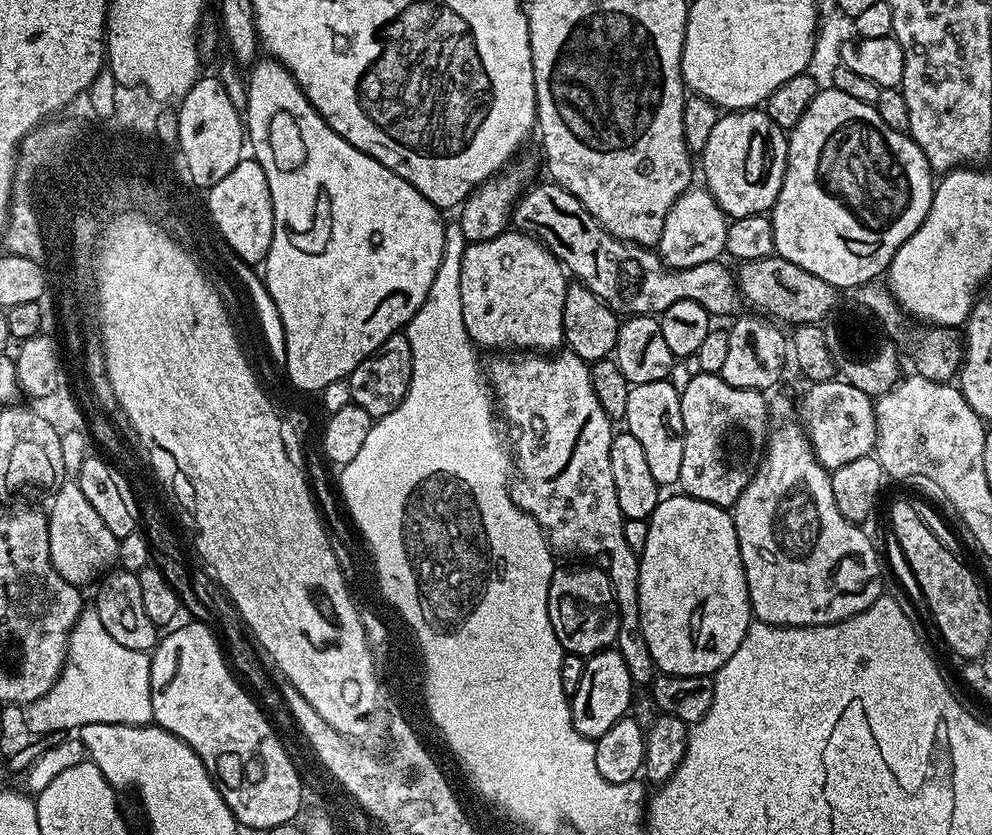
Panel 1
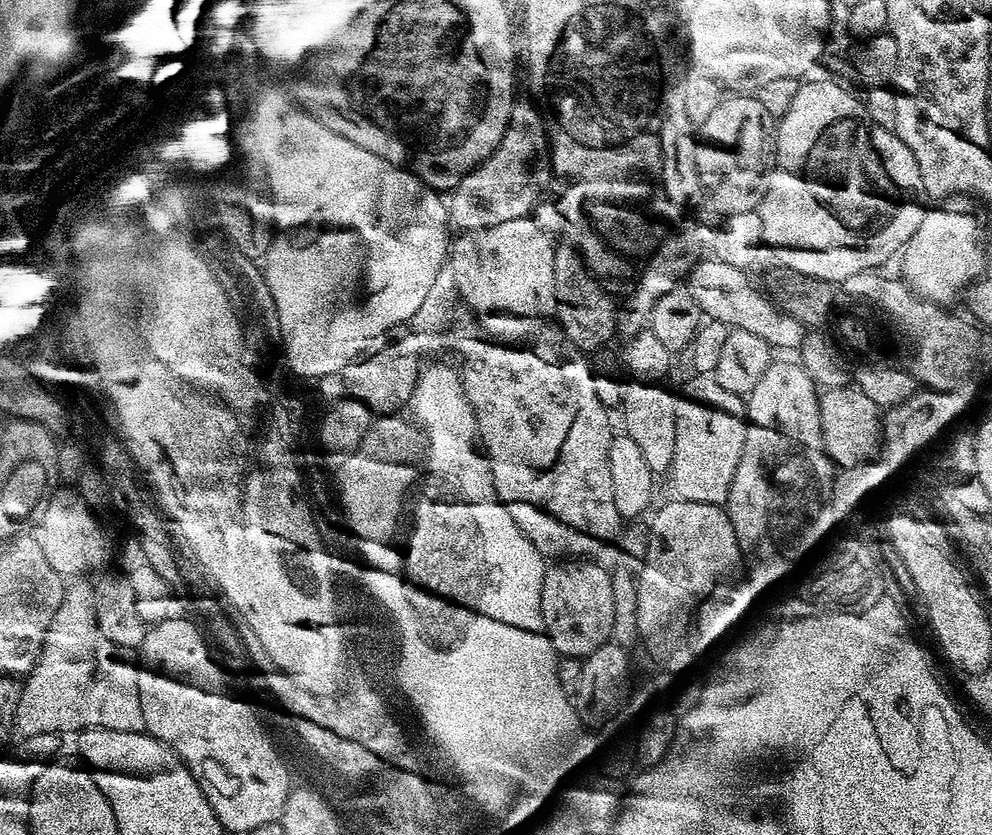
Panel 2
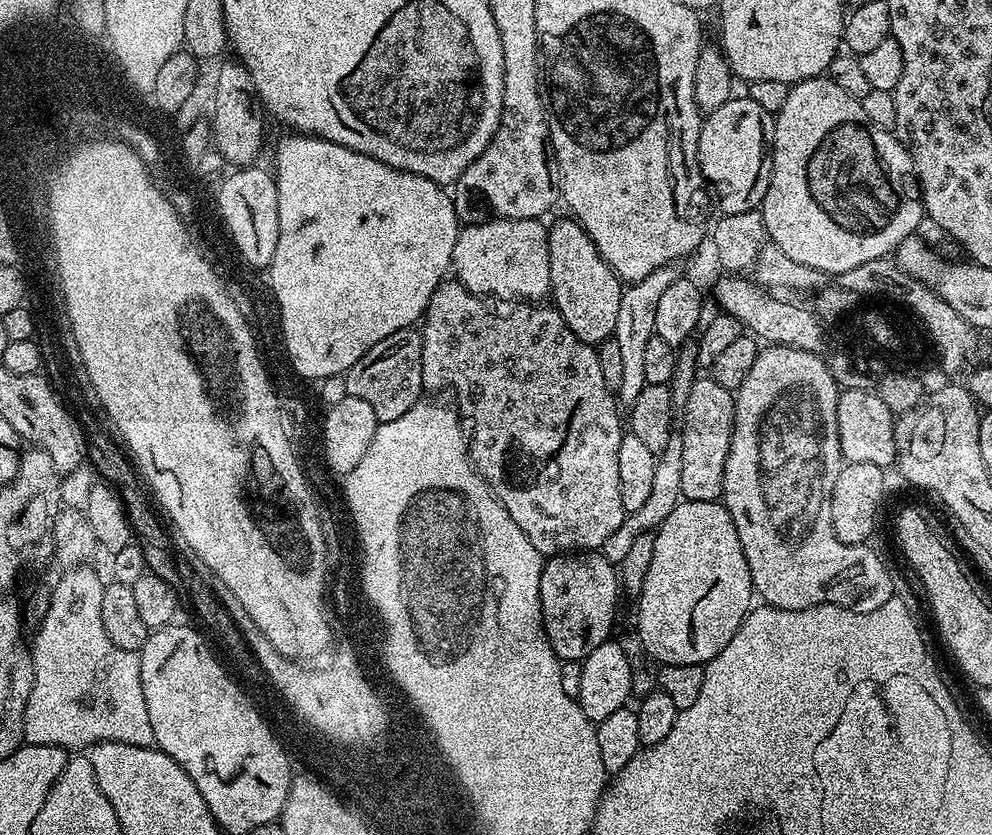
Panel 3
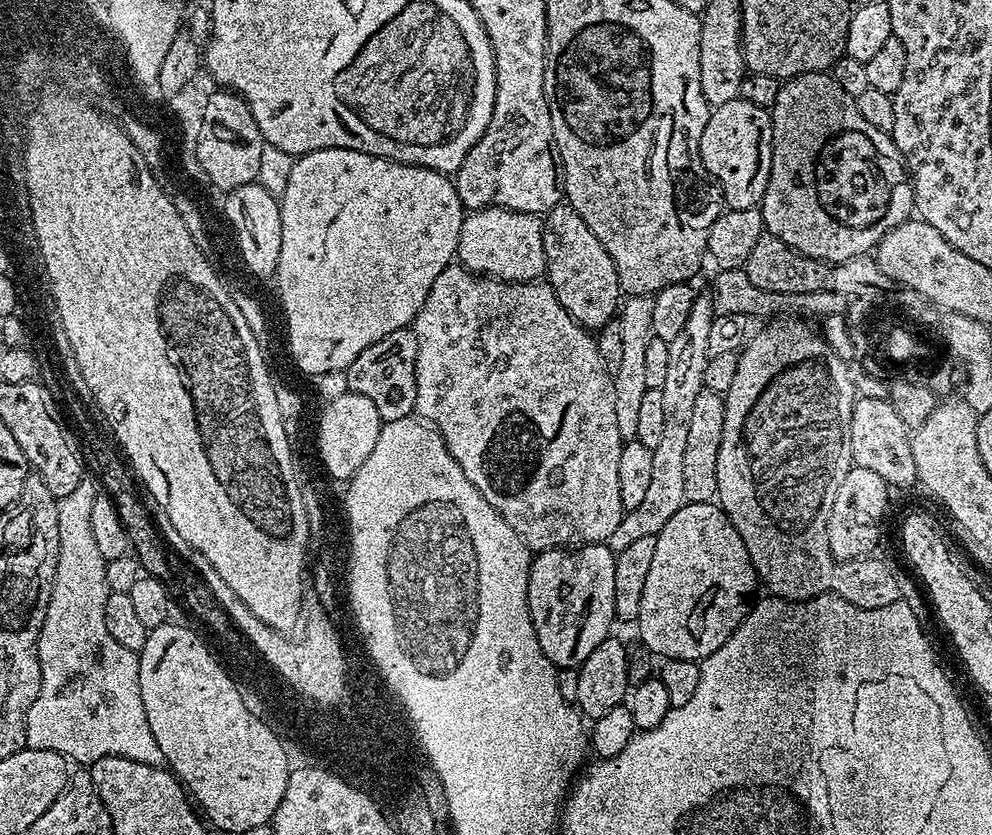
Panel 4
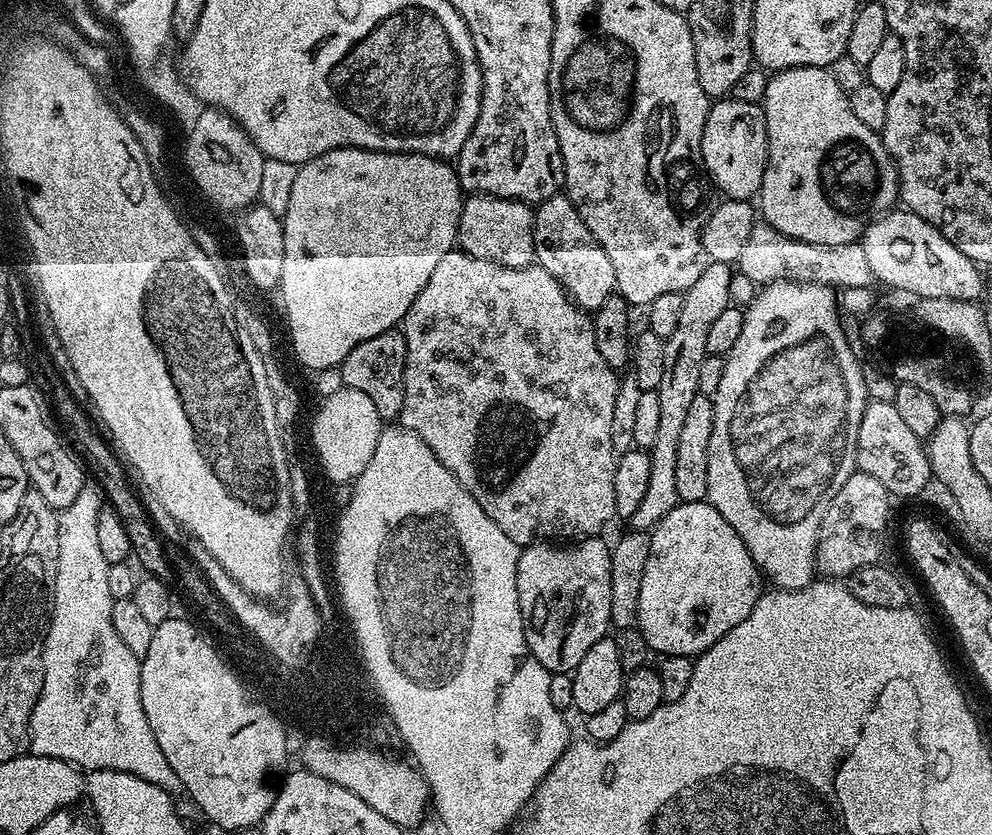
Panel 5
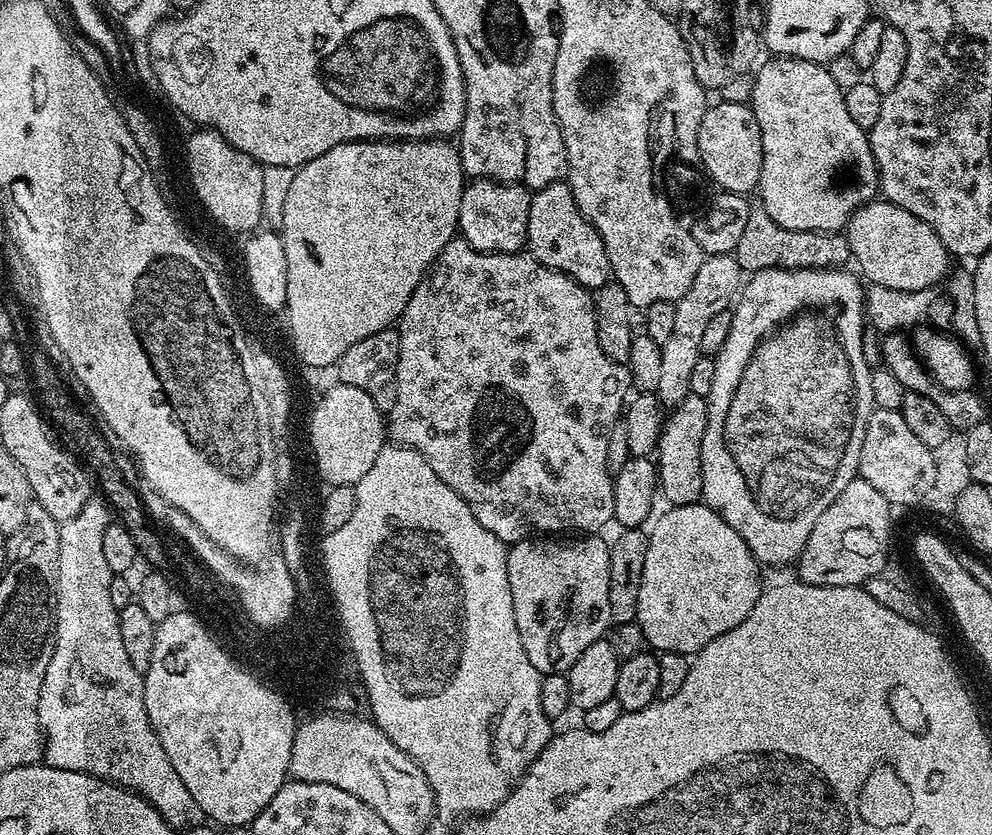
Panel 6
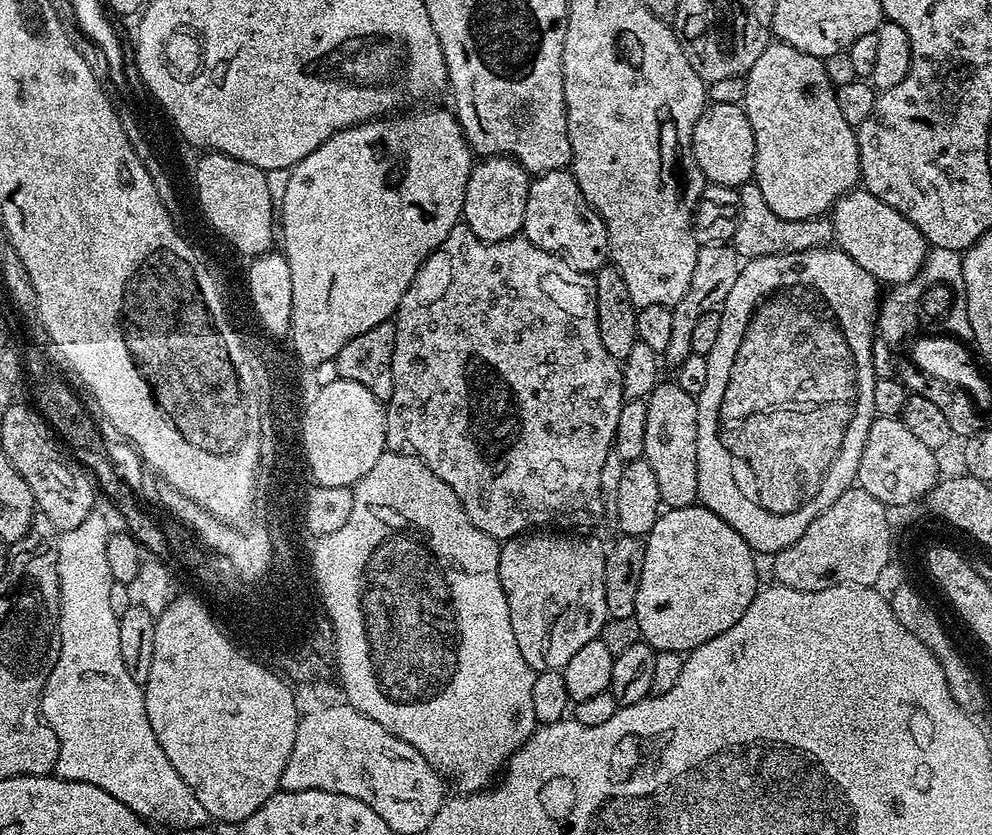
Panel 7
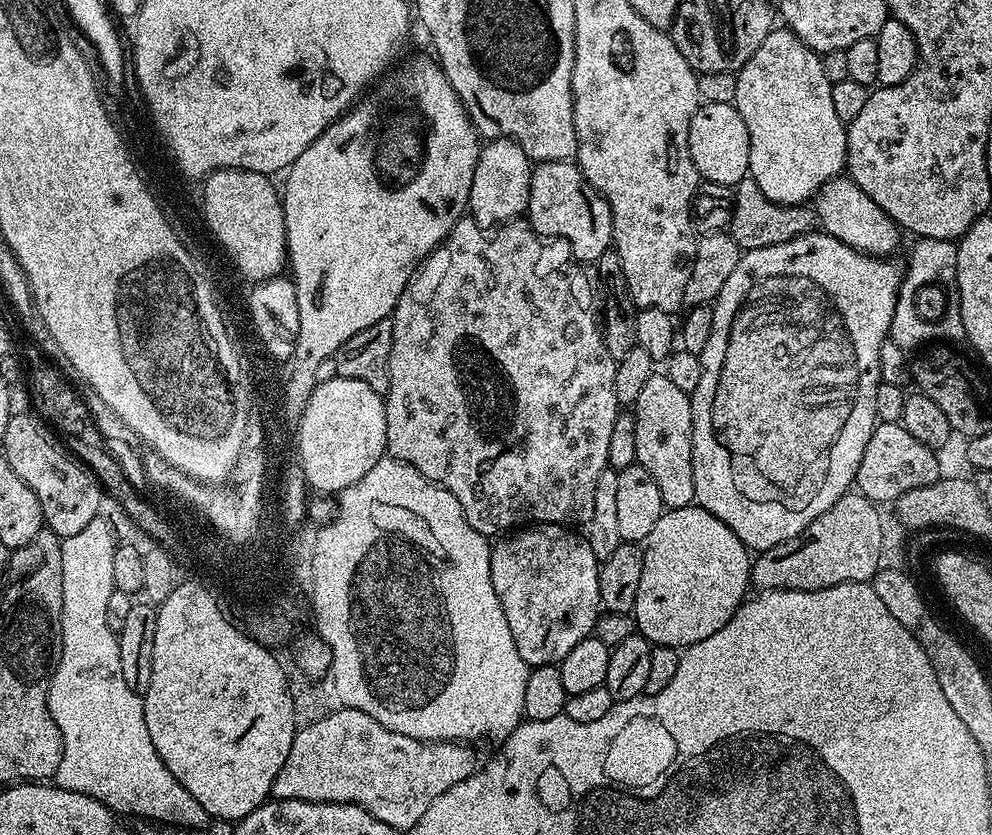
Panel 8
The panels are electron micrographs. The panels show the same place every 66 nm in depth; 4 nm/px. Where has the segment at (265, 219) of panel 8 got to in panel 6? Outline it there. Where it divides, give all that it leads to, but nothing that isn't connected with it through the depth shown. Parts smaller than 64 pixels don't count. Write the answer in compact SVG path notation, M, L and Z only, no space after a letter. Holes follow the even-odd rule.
M197 129L185 144L186 156L192 160L194 182L212 214L224 224L238 224L249 233L255 231L263 221L264 166L211 129Z

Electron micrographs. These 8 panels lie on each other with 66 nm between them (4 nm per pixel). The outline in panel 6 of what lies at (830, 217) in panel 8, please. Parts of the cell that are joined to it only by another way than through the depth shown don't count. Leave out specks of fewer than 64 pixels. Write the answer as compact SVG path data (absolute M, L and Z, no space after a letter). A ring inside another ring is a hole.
M877 198L868 204L863 204L861 208L857 208L856 213L848 220L846 237L851 259L857 264L855 267L859 269L863 279L869 285L871 285L870 283L877 284L877 289L889 288L899 292L921 292L924 288L936 288L939 280L944 275L944 279L949 275L950 257L946 246L942 246L938 234L934 234L934 230L930 226L926 226L926 222L922 222L922 218L914 218L914 214L910 214L910 210L902 210L902 206L894 206L889 200Z

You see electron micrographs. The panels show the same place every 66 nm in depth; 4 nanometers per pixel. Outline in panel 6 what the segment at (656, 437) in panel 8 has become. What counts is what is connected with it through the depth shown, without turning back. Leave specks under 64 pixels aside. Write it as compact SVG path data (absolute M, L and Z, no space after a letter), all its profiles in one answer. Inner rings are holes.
M688 395L667 413L654 453L658 488L669 505L694 504L702 497L702 434L706 434L708 402L705 397Z

